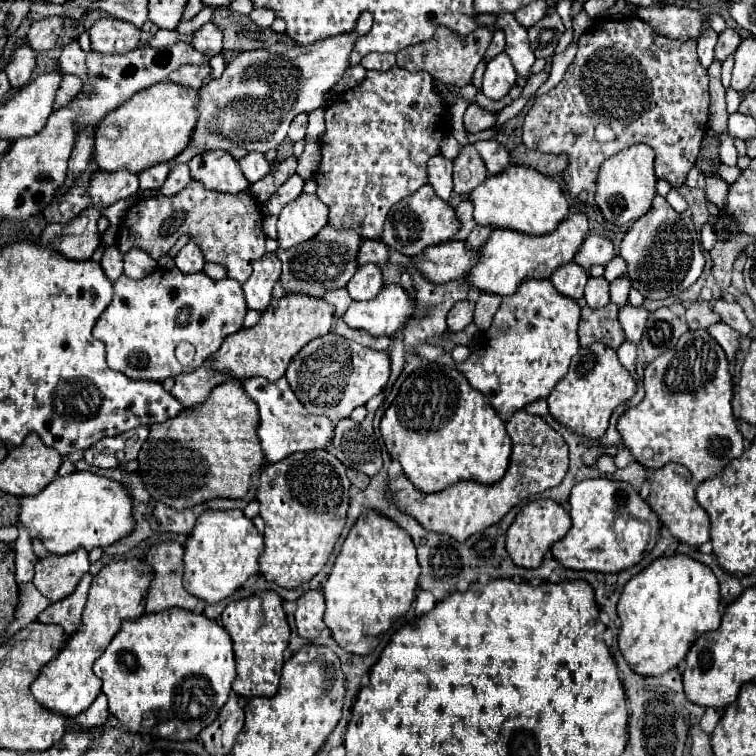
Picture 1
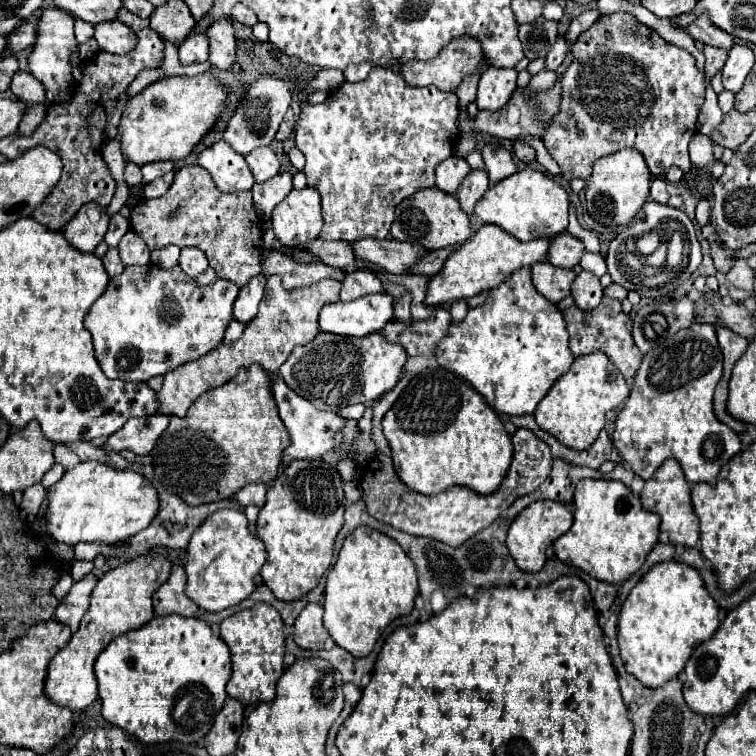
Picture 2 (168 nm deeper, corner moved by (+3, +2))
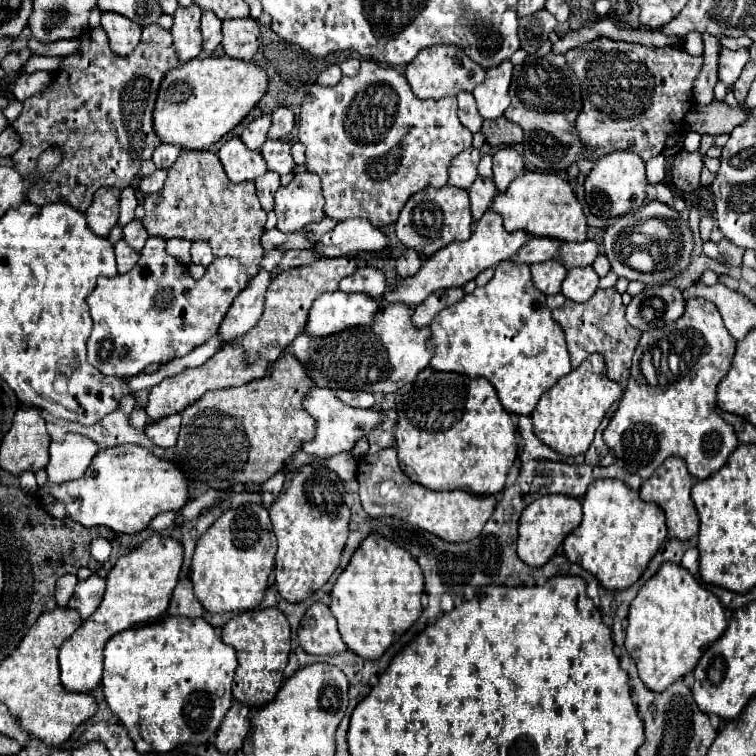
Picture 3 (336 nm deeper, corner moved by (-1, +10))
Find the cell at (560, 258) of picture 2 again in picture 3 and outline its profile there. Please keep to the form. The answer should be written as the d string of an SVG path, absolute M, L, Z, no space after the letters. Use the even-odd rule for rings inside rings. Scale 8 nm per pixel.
M533 236L513 258L511 262L515 264L537 264L537 262L547 262L557 258L557 250L559 250L561 242L555 242L551 238L537 238Z

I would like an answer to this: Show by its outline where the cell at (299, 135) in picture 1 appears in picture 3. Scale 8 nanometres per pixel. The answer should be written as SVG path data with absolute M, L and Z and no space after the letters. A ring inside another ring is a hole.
M281 106L273 112L271 116L271 128L269 128L269 140L277 140L277 138L287 138L291 128L295 126L295 116L289 108Z

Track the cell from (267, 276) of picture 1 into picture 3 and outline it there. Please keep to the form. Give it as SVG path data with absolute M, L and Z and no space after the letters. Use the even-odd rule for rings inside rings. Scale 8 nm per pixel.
M261 270L257 276L251 278L249 286L233 300L233 304L227 310L227 316L223 318L223 324L219 328L221 346L247 334L249 328L259 320L259 316L263 312L263 296L265 296L269 284L271 284L271 274Z

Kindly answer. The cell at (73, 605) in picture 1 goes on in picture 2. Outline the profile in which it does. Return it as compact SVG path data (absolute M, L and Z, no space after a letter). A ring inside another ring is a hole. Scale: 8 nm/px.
M87 574L83 580L75 582L71 592L63 598L63 602L59 602L55 610L55 620L61 620L61 624L67 624L67 628L75 632L79 628L83 614L89 608L89 594L95 588L95 584L97 578L93 574Z

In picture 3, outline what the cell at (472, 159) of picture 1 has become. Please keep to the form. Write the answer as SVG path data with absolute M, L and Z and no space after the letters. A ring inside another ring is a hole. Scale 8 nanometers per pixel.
M477 178L473 182L473 186L469 188L469 198L471 198L471 214L475 222L485 214L485 210L489 210L495 194L497 194L497 188L491 178Z

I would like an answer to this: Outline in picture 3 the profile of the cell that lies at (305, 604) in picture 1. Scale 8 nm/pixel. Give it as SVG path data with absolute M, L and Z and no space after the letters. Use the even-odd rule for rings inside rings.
M313 604L305 618L301 620L301 628L297 630L297 638L301 648L307 654L341 654L347 650L345 642L339 636L337 620L325 604Z

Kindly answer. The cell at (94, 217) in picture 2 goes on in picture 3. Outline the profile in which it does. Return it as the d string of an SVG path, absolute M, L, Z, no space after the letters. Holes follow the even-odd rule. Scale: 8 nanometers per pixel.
M99 188L95 192L91 208L87 208L87 224L97 236L107 238L111 228L119 220L119 190L117 188Z

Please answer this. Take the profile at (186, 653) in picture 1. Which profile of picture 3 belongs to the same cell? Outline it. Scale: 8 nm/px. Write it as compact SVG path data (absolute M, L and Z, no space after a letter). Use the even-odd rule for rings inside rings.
M163 616L161 620L123 630L105 646L103 688L111 712L127 728L139 754L165 754L179 744L209 742L231 706L231 684L237 668L235 650L223 644L217 630L203 618Z

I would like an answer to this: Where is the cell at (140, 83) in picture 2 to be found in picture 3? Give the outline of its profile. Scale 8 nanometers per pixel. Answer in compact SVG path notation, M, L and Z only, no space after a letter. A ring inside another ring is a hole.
M199 6L179 8L175 14L175 24L171 28L171 34L173 34L173 44L177 48L181 62L197 58L203 50L203 36L199 32L199 20L201 20Z

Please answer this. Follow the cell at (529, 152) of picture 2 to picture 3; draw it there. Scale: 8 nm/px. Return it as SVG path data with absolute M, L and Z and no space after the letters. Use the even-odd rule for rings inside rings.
M505 118L485 120L481 132L491 146L513 146L523 142L523 130Z

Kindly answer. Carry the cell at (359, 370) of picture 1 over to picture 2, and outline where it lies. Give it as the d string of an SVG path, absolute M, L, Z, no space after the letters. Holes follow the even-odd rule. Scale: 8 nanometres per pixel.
M319 332L313 342L291 352L291 356L279 368L279 374L293 392L315 404L315 408L339 412L341 408L357 402L371 404L395 388L397 380L401 378L405 360L405 348L401 344L389 344L377 332L363 338Z

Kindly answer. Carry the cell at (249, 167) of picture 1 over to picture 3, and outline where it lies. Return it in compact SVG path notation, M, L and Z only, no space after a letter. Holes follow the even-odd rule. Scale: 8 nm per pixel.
M267 140L261 146L261 154L267 162L267 168L279 174L291 174L297 166L291 156L291 142L287 140Z

